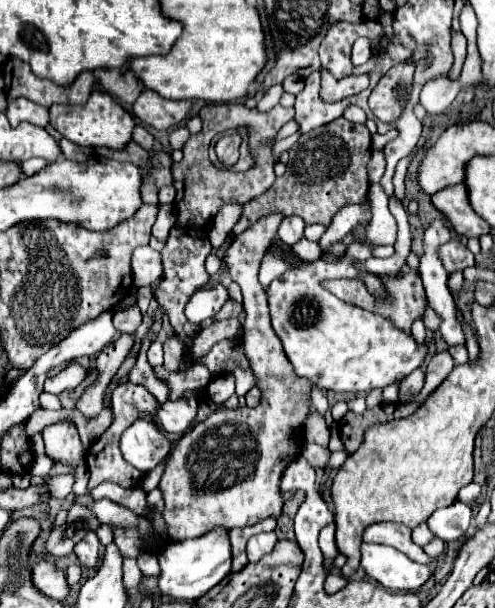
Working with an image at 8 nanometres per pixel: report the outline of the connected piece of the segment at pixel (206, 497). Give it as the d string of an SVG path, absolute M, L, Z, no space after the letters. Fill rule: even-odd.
M282 214L260 218L230 242L226 264L232 280L242 288L244 296L244 352L262 390L256 408L218 408L212 416L188 432L172 450L166 472L160 480L164 496L164 520L168 526L168 540L198 538L212 528L242 528L254 526L268 516L280 516L282 494L280 478L286 466L302 454L300 432L310 414L312 382L298 378L282 350L278 336L270 326L268 302L262 284L258 282L258 266L268 246L276 238Z

